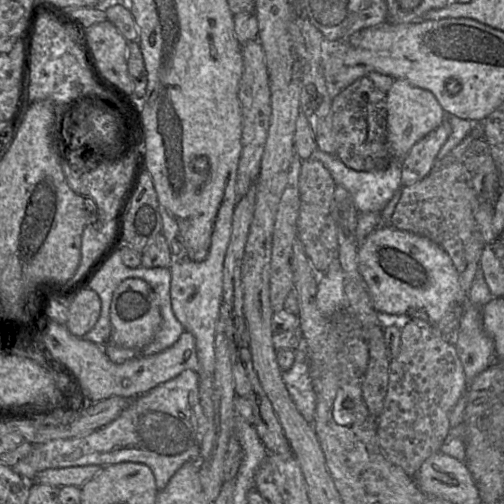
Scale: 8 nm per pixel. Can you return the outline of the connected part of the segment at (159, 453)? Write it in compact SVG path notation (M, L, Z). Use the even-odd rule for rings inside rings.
M187 369L175 378L133 399L131 405L117 419L87 436L32 444L31 452L12 466L12 469L25 480L31 482L37 473L46 469L87 465L105 467L123 462L135 462L145 464L151 469L157 489L161 491L167 486L175 472L185 463L200 460L204 434L205 415L200 403L200 375L191 369Z

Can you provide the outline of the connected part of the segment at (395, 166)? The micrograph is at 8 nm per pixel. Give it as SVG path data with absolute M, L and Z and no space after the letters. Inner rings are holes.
M318 148L311 158L320 161L330 172L336 185L343 186L351 194L356 209L361 213L381 213L397 190L402 187L401 162L391 162L388 167L378 171L356 171L345 166L335 155Z

